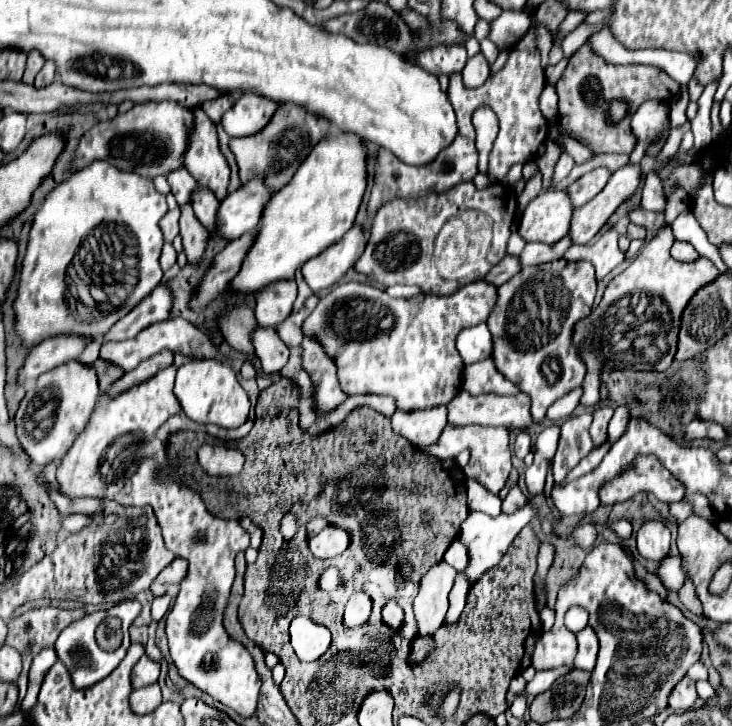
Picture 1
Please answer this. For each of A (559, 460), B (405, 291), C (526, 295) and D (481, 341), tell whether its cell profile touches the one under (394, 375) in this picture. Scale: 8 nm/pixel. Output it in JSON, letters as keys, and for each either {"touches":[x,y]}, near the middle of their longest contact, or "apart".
{"A":"apart","B":{"touches":[402,297]},"C":{"touches":[495,305]},"D":{"touches":[459,334]}}

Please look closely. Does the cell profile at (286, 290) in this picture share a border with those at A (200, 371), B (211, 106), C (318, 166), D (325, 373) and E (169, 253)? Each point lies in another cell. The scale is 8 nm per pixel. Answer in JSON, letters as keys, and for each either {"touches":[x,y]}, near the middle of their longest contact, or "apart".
{"A":"apart","B":"apart","C":{"touches":[274,282]},"D":"apart","E":"apart"}

